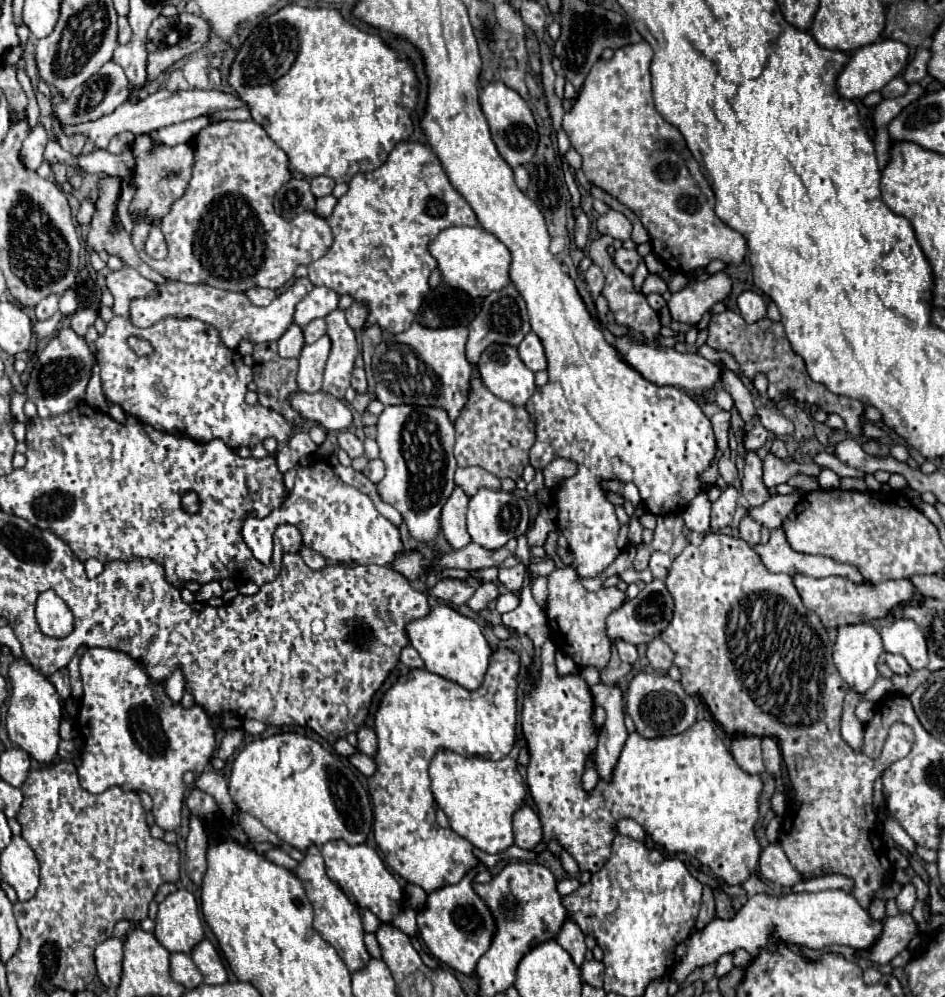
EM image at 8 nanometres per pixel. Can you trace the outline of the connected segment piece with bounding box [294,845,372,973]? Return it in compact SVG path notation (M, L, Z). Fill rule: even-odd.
M314 845L308 847L306 859L298 865L298 869L294 873L304 883L306 895L314 905L314 929L322 935L324 941L328 941L338 951L338 955L342 957L342 961L350 969L350 973L364 969L372 957L364 945L364 929L362 929L358 909L348 901L348 897L340 891L340 887L336 887L328 879L326 869L324 869L324 859L322 859L318 847L314 847Z

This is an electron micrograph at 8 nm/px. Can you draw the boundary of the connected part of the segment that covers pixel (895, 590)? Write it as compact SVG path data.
M802 573L794 575L794 585L802 597L802 603L814 611L824 627L842 627L842 625L856 625L856 623L868 623L868 621L882 621L882 619L894 619L894 609L902 605L912 605L914 601L922 605L924 595L918 593L918 589L912 585L910 579L898 579L898 581L862 581L862 585L854 585L854 581L846 577L806 577Z

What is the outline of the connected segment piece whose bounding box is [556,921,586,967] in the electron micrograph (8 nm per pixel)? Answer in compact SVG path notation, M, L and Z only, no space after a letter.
M566 921L556 937L556 941L570 953L572 961L576 963L576 967L582 967L584 963L584 953L586 953L586 945L584 945L584 933L578 929L578 925L574 921Z

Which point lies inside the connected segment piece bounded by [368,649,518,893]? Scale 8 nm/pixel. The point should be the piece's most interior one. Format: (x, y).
(421, 713)

